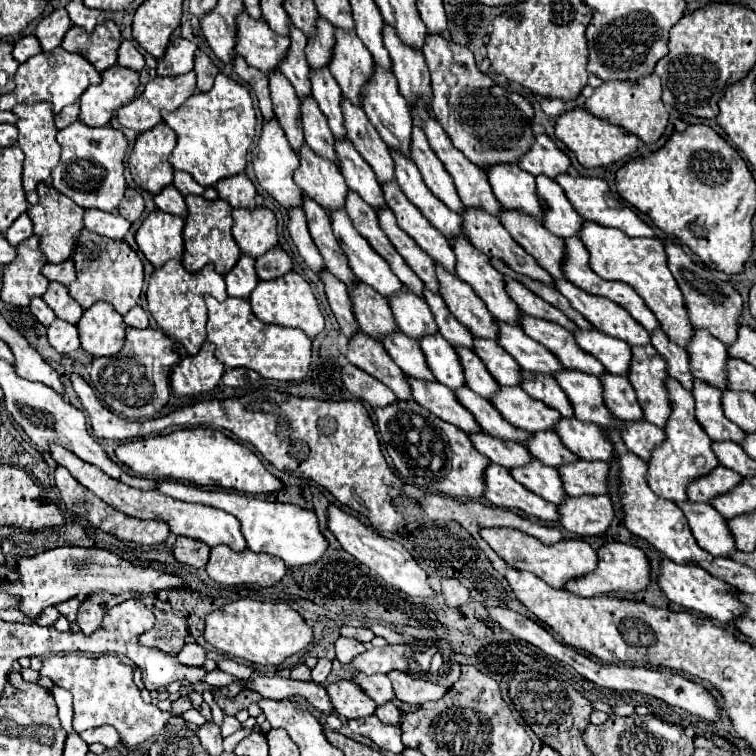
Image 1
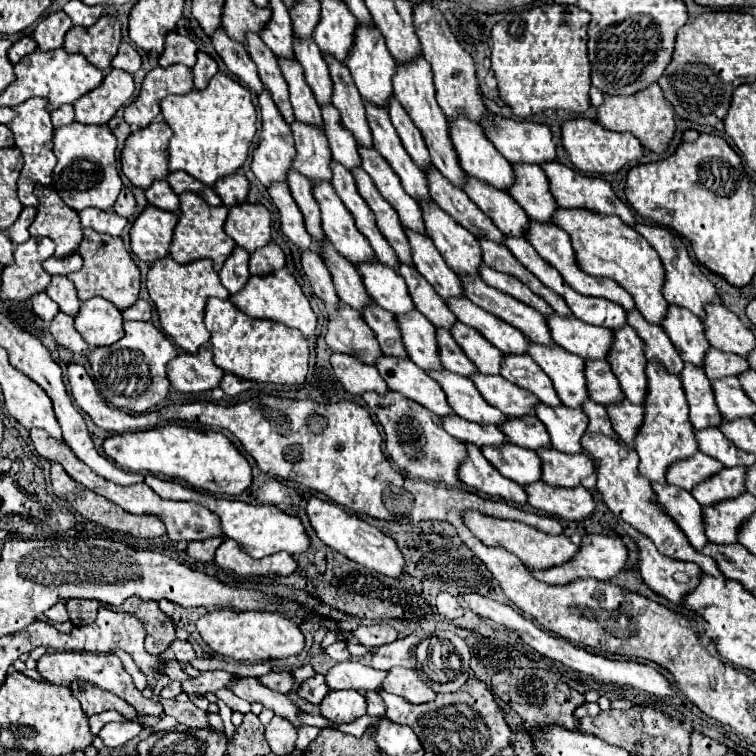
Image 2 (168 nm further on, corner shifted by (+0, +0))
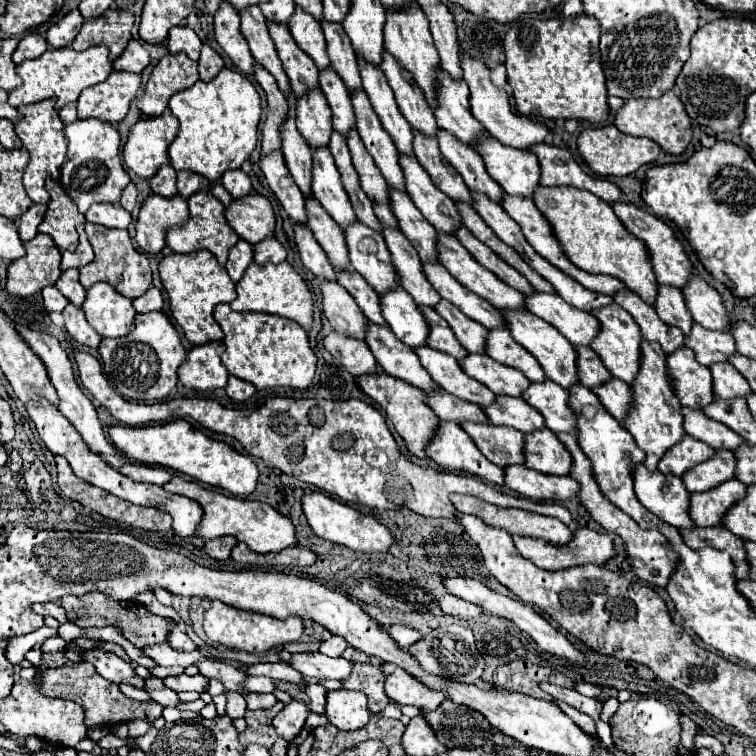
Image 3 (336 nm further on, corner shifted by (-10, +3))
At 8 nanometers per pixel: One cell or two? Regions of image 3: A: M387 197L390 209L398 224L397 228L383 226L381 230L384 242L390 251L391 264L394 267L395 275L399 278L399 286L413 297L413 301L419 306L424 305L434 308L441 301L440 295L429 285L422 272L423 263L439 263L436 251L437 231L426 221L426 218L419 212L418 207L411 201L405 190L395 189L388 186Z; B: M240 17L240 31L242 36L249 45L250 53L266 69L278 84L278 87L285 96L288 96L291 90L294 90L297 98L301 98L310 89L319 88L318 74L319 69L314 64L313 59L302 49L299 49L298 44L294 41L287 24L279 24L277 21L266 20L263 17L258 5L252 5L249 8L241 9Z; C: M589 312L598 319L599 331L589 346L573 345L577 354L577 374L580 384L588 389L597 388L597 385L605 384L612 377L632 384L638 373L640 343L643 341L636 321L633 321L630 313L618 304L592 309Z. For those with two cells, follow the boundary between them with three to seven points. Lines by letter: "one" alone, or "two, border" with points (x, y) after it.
A: two, border (396, 228), (403, 234), (423, 262)
B: two, border (267, 20), (267, 32), (273, 42), (291, 89)
C: two, border (589, 346), (601, 361), (612, 376)

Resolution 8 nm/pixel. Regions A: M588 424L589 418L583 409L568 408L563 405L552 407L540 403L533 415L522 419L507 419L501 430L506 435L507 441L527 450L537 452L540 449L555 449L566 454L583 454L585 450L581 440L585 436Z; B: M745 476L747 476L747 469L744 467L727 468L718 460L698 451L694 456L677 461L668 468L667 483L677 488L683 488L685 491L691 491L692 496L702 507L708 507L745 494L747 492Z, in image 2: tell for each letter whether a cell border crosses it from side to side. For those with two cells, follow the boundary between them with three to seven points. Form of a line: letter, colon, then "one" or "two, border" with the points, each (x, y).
A: two, border (533, 414), (545, 428), (553, 448)
B: two, border (725, 467), (716, 475), (704, 479), (691, 491)

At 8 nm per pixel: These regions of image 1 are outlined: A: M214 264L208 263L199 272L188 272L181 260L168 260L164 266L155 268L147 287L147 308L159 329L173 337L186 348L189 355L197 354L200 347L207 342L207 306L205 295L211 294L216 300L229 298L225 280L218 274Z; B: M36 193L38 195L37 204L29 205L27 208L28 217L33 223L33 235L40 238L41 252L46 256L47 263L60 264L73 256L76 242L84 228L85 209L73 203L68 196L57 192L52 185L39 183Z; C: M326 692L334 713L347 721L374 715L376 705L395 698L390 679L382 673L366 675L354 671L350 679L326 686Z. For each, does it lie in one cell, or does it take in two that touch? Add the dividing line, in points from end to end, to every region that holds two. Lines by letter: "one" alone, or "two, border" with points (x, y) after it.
A: one
B: one
C: two, border (349, 679), (363, 691), (377, 704)

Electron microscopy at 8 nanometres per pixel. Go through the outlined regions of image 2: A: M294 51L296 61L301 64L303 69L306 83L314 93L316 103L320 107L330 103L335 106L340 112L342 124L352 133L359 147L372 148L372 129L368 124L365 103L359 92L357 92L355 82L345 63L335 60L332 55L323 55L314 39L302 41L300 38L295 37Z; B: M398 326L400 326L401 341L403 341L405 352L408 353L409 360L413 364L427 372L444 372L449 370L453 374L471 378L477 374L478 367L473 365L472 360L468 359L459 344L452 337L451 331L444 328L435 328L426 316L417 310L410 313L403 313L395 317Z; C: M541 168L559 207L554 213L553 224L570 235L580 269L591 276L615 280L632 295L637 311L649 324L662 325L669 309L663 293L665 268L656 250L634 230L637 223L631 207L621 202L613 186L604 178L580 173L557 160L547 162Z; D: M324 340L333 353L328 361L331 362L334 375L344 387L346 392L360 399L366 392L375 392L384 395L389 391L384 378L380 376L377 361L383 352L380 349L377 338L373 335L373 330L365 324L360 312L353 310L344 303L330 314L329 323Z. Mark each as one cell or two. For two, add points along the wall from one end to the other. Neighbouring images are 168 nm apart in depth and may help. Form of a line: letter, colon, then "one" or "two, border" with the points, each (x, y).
A: two, border (326, 56), (324, 59), (327, 63), (332, 83), (331, 102)
B: two, border (437, 329), (435, 336), (438, 355), (440, 363), (445, 369)
C: two, border (559, 207), (585, 208), (596, 214), (614, 214), (623, 223), (632, 227)
D: two, border (333, 352), (348, 353), (368, 365), (375, 366)

